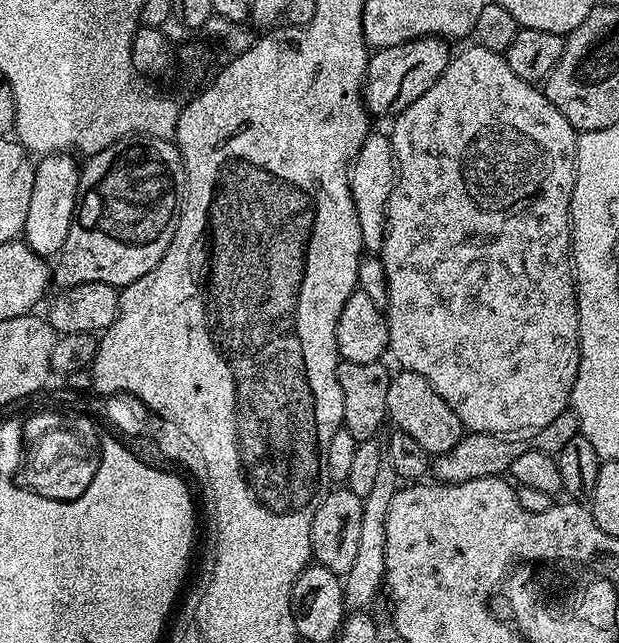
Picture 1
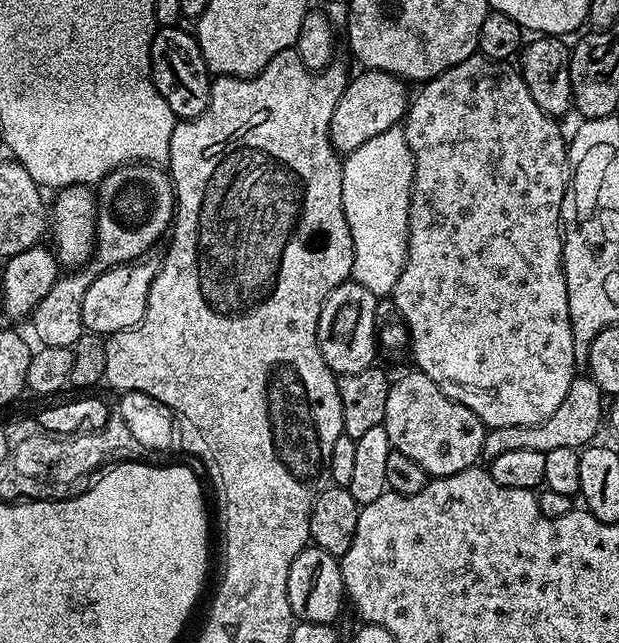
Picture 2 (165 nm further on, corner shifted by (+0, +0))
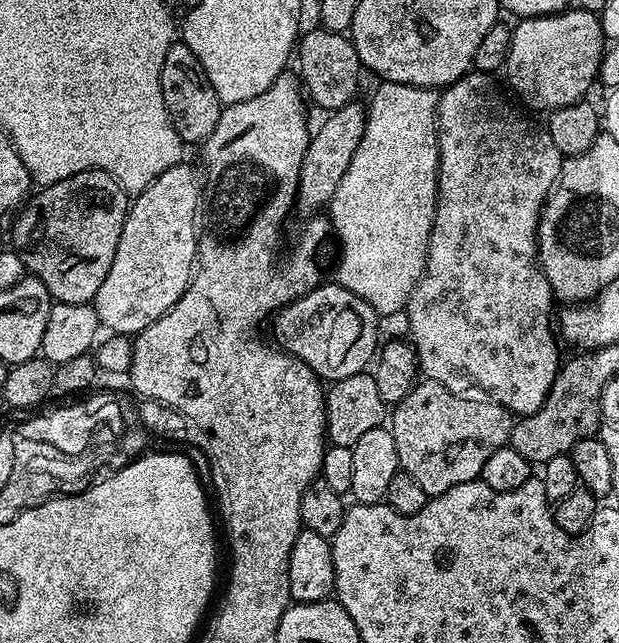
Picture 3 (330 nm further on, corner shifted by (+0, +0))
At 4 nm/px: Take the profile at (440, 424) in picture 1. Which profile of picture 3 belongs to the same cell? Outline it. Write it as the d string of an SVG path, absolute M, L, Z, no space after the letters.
M427 378L416 382L390 412L390 431L394 446L398 446L400 467L414 478L428 498L446 494L446 490L454 490L454 486L462 482L479 480L482 466L486 466L490 454L494 454L494 450L505 447L511 441L513 423L513 413L501 404L487 398L469 398L467 395L451 392L446 390L446 386Z

